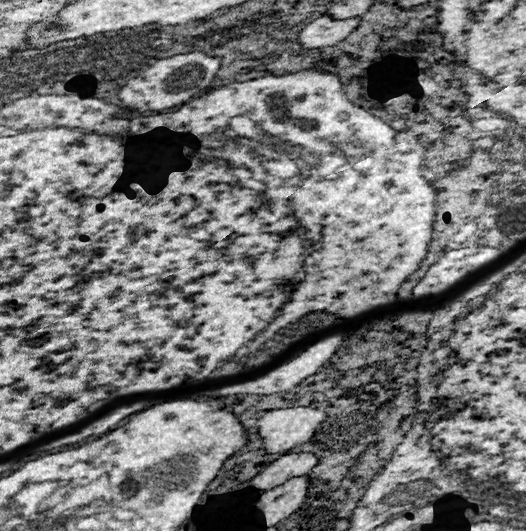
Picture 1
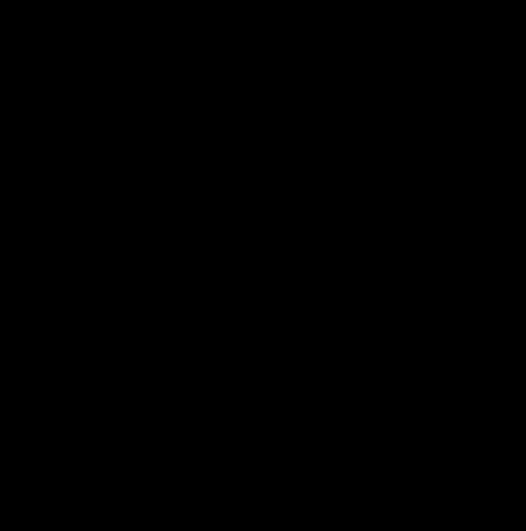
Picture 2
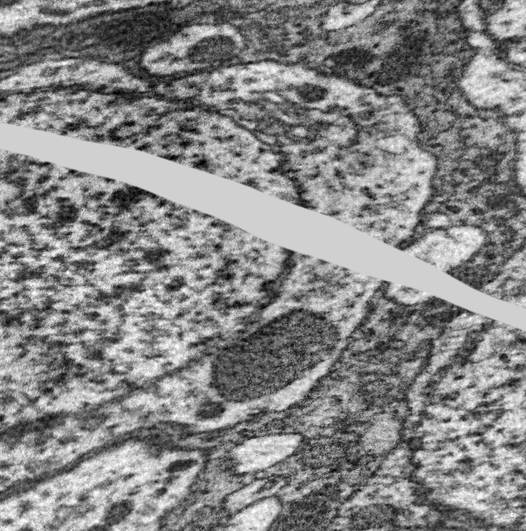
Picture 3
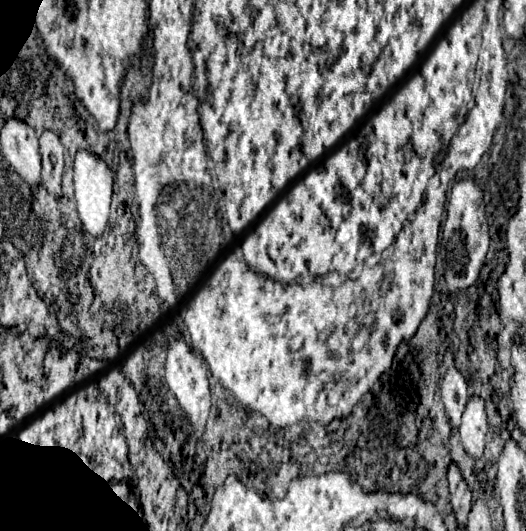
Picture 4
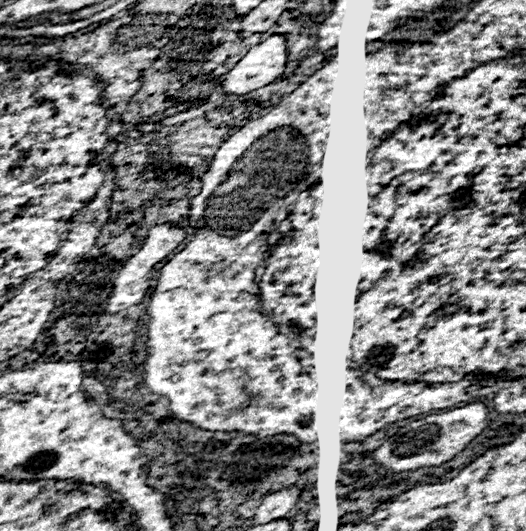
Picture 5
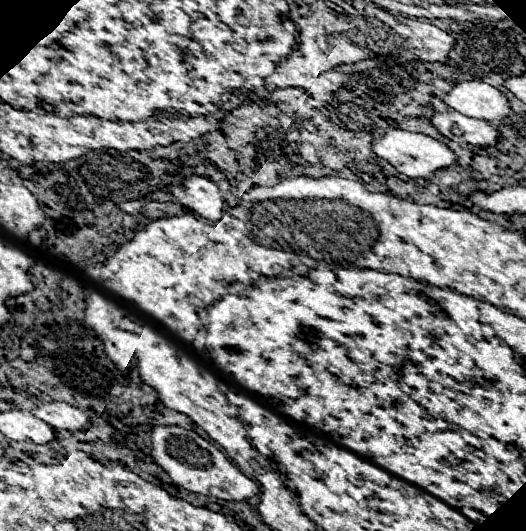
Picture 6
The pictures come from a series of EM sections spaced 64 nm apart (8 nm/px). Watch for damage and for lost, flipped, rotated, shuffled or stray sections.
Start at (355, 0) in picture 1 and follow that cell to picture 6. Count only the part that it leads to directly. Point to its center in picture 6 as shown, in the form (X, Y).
(16, 424)

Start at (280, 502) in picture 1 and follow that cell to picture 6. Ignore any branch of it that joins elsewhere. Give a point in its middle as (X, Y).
(476, 98)

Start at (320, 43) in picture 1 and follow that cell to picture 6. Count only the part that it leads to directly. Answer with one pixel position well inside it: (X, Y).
(57, 414)

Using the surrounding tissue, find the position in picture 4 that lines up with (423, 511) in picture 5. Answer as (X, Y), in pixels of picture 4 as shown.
(519, 283)

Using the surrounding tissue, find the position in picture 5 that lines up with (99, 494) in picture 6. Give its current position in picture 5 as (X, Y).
(398, 530)

